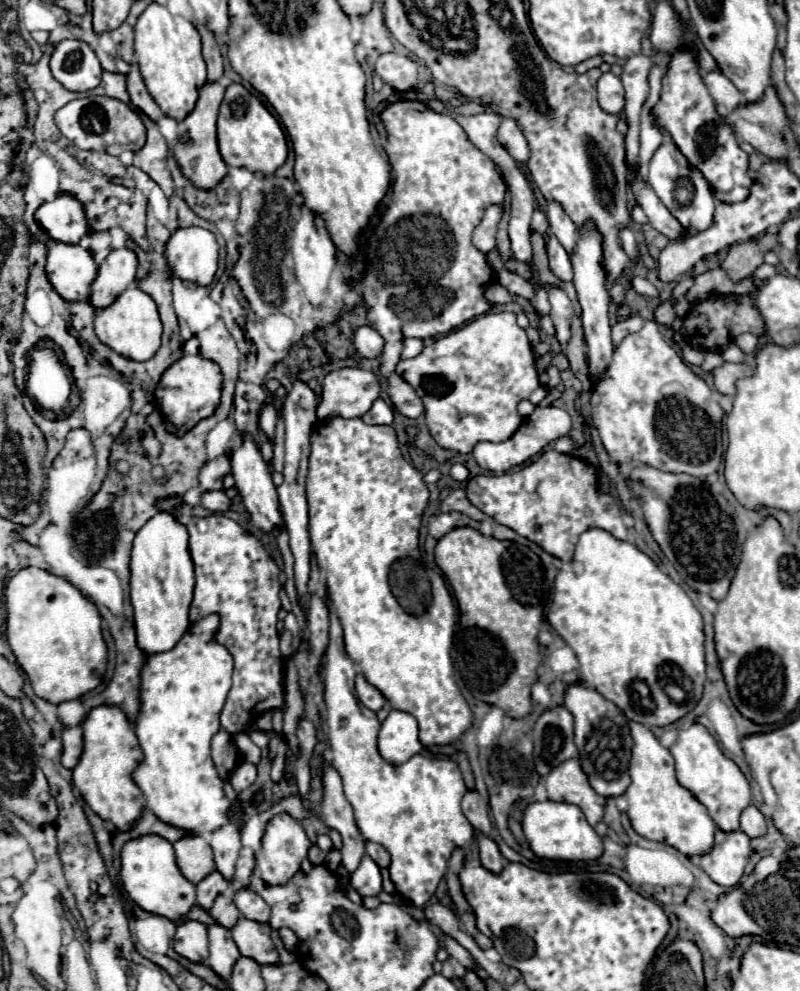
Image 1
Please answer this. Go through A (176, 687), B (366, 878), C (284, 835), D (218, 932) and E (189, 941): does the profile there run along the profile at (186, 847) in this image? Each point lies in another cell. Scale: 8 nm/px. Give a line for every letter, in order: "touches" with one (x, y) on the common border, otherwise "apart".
A: touches (196, 833)
B: apart
C: apart
D: apart
E: apart

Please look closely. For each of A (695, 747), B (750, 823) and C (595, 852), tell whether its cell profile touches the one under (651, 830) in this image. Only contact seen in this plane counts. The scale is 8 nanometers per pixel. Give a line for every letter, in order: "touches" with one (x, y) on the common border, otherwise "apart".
A: touches (691, 790)
B: apart
C: apart

